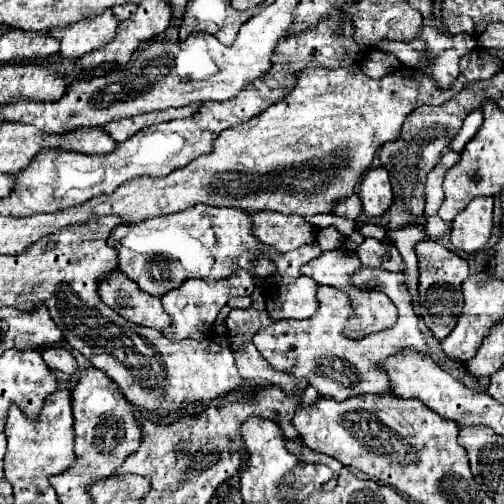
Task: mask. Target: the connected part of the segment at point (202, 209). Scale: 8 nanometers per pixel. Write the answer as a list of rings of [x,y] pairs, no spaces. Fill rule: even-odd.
[[[202,204],[178,214],[150,218],[138,226],[120,224],[110,232],[108,244],[118,250],[118,268],[152,296],[162,296],[190,278],[218,280],[236,268],[246,268],[252,274],[256,262],[252,250],[262,248],[252,234],[246,212]],[[180,258],[190,258],[190,264],[184,266]]]

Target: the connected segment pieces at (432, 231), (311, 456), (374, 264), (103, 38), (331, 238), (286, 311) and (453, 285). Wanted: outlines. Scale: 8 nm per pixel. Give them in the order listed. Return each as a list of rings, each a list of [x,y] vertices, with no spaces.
[[[430,216],[430,218],[428,218],[428,224],[426,224],[426,230],[428,230],[428,236],[430,236],[430,238],[440,238],[440,236],[444,236],[444,234],[450,230],[450,226],[448,226],[448,222],[444,222],[442,218]]]
[[[288,440],[286,446],[292,446],[292,452],[296,454],[296,458],[298,458],[300,462],[326,464],[326,466],[332,468],[336,474],[338,474],[340,468],[342,468],[342,464],[338,464],[334,458],[330,458],[330,456],[322,456],[322,454],[318,454],[318,452],[312,452],[312,450],[306,450],[306,446],[302,446],[298,440]]]
[[[366,238],[364,244],[358,246],[356,254],[360,256],[360,262],[368,268],[382,268],[388,272],[402,272],[404,262],[402,256],[398,254],[396,246],[384,246],[380,240]]]
[[[104,10],[94,18],[82,18],[78,24],[50,30],[50,36],[60,40],[64,58],[80,58],[116,36],[118,18],[112,10]]]
[[[336,228],[318,230],[316,244],[322,248],[322,252],[324,250],[338,250],[338,248],[342,248],[342,242],[344,242],[344,236]]]
[[[300,276],[288,286],[280,286],[272,292],[272,302],[268,302],[268,314],[274,320],[310,318],[318,310],[316,290],[318,286],[314,284],[314,280],[306,276]]]
[[[422,240],[416,244],[418,266],[420,266],[420,310],[418,314],[424,318],[436,340],[444,340],[456,326],[458,316],[462,314],[462,282],[468,278],[468,262],[458,254],[446,250],[438,242]]]

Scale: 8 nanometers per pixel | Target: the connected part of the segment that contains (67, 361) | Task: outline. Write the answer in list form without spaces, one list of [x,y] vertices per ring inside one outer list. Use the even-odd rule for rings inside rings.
[[[58,344],[46,348],[46,350],[42,352],[42,358],[44,358],[44,362],[48,364],[48,368],[66,372],[68,376],[72,376],[72,374],[76,372],[76,368],[78,368],[74,356],[72,356],[68,350],[64,350],[62,346],[58,346]]]

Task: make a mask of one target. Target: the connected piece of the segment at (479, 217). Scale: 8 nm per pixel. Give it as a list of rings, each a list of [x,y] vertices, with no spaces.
[[[474,198],[454,220],[450,230],[452,244],[462,252],[482,252],[492,234],[494,198]]]

